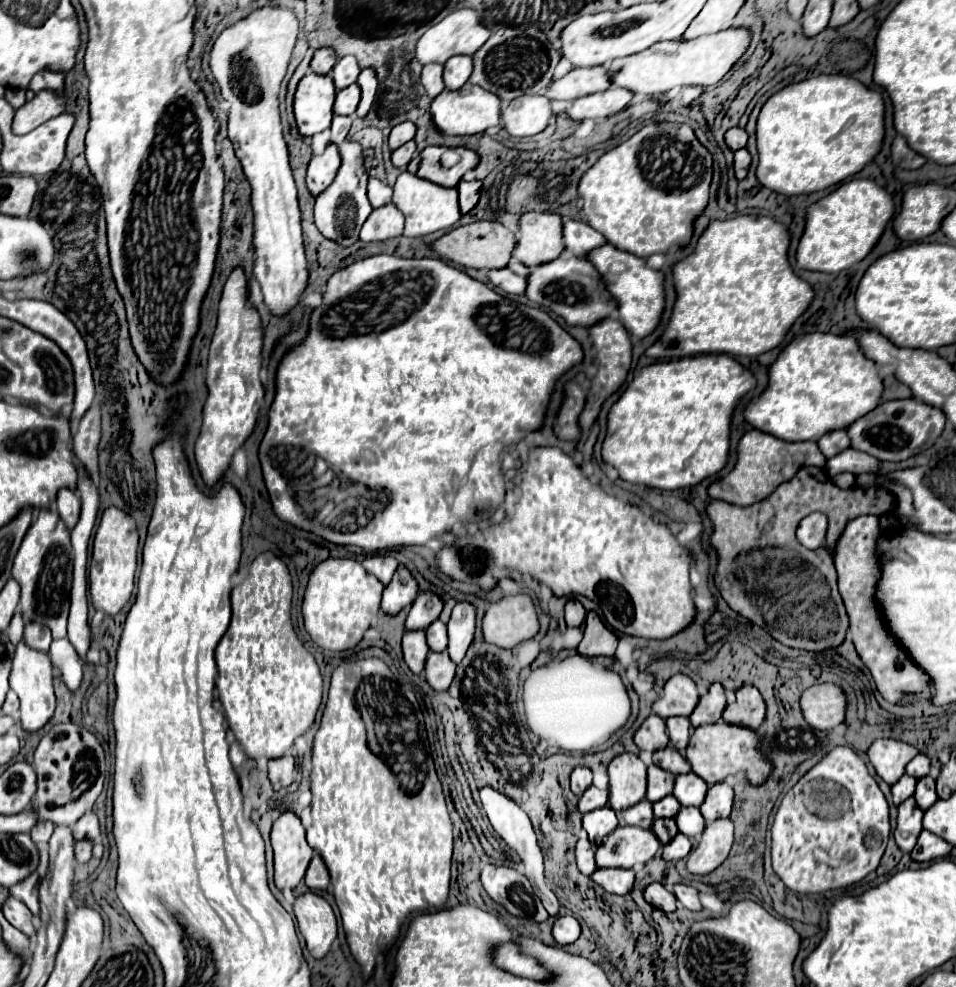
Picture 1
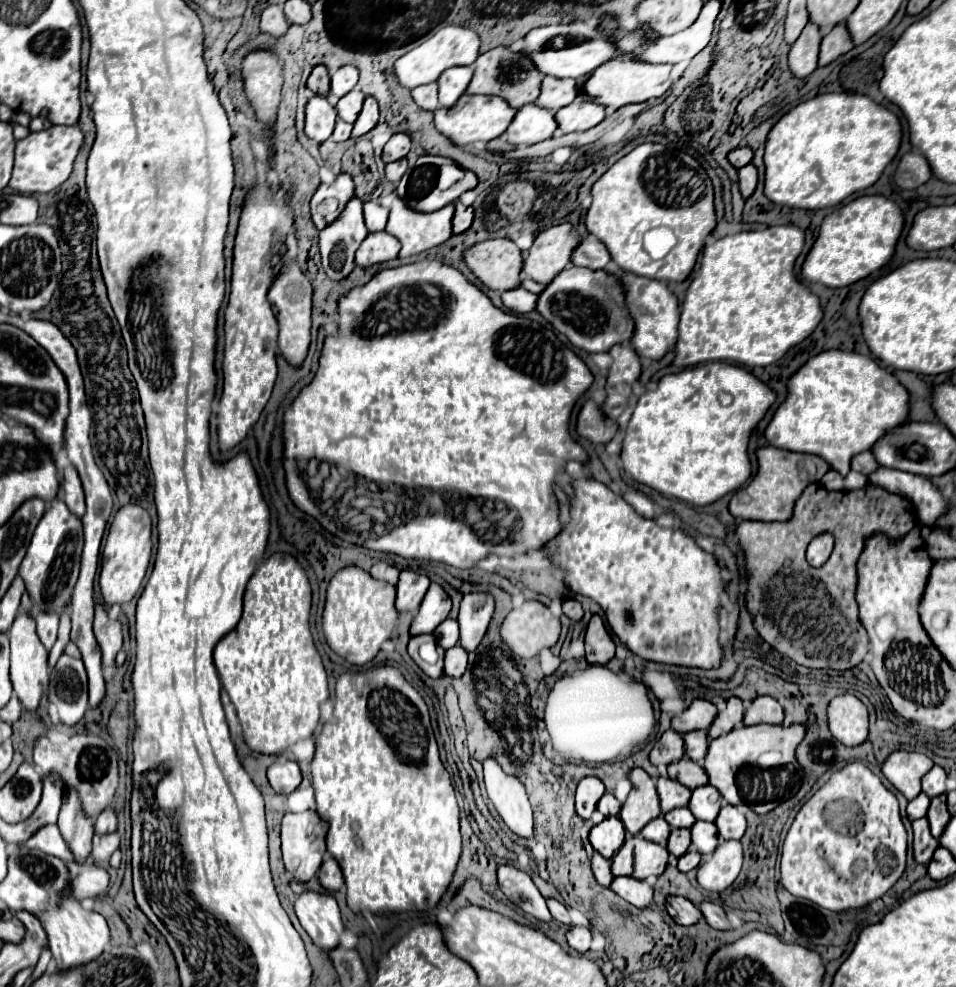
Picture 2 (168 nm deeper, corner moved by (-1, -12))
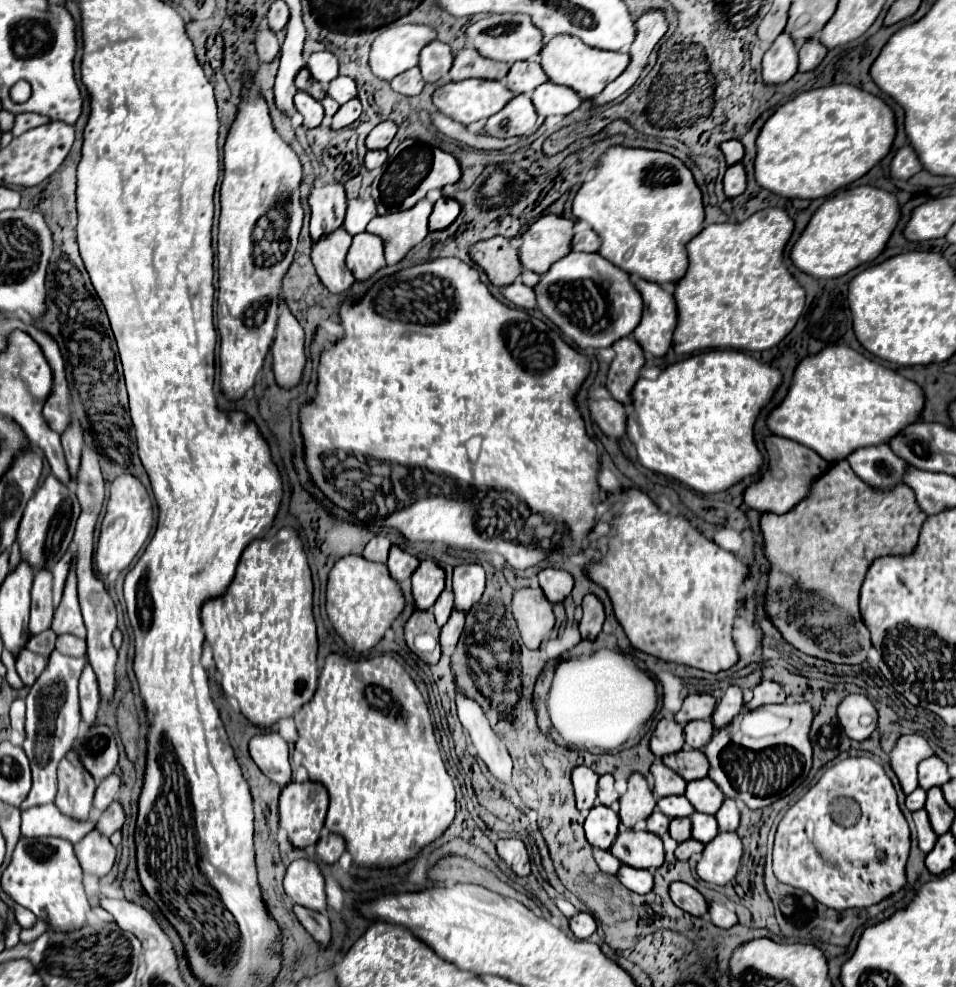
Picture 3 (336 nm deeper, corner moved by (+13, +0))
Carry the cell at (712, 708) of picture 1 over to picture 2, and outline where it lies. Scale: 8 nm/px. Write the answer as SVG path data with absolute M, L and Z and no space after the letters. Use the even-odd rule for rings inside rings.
M730 697L726 701L726 709L716 715L716 721L712 721L712 725L708 729L708 739L716 739L716 737L732 731L736 725L740 725L742 715L744 715L742 701L738 697Z

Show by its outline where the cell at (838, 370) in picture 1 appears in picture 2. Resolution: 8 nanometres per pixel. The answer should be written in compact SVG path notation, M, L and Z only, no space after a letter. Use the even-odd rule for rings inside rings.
M828 351L818 353L808 359L790 379L788 395L784 403L776 409L770 425L764 431L764 437L770 445L786 451L812 453L820 455L830 463L832 469L840 471L844 477L850 473L850 457L868 451L886 429L898 427L908 417L908 391L896 381L894 375L884 371L876 361L852 351Z

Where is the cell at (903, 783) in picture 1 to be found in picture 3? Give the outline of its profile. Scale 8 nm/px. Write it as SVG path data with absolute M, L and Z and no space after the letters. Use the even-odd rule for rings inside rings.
M918 787L914 793L910 793L910 795L906 797L906 807L908 807L910 811L922 809L924 803L926 803L926 791L924 791L922 787Z

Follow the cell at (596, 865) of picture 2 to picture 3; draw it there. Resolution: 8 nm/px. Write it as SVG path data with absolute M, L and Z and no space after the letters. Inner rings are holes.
M594 849L594 859L598 863L598 867L604 871L604 873L610 873L610 875L616 875L618 869L622 867L622 863L610 853L610 851L602 851L602 849Z

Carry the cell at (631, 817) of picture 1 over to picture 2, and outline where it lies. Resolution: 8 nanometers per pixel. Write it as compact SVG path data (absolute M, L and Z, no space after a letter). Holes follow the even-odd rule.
M660 815L660 817L652 819L652 821L640 831L640 835L642 835L644 839L648 839L648 841L654 841L654 843L660 843L660 845L666 845L668 835L670 835L670 825L668 825L668 823L664 821L664 817Z

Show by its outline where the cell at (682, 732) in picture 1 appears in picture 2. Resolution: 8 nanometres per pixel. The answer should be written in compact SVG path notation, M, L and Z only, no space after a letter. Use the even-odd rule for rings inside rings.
M692 731L692 733L684 733L682 737L684 737L684 753L686 753L686 757L690 757L696 763L704 761L704 755L706 755L706 749L708 749L706 731Z

